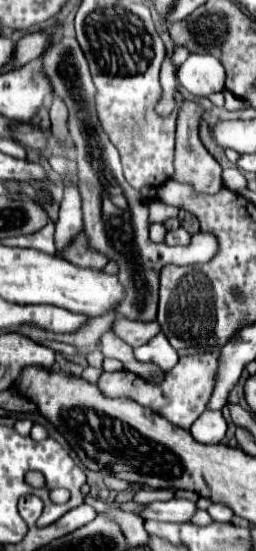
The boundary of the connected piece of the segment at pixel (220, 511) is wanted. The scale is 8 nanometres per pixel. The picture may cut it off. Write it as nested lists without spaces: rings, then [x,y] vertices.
[[[212,504],[212,506],[208,508],[208,514],[210,514],[216,522],[230,522],[232,516],[234,516],[234,512],[232,512],[228,506],[224,506],[224,504]]]

